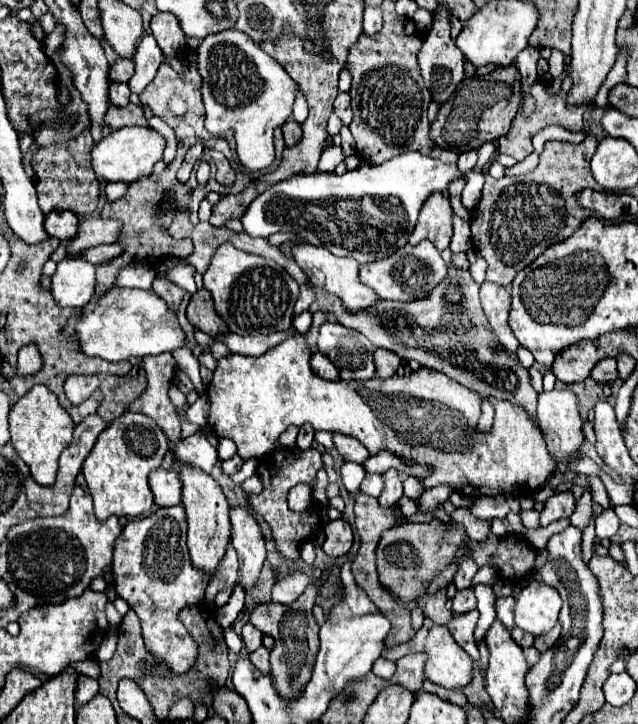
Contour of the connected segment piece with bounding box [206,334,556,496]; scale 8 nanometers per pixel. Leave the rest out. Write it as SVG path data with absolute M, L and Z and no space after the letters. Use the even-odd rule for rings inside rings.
M296 334L296 336L286 336L286 340L282 340L272 350L268 350L258 358L244 356L244 354L228 354L220 358L214 370L214 378L210 382L210 392L206 392L210 400L208 426L216 432L218 438L230 438L236 444L240 458L250 460L270 454L276 448L280 434L288 426L302 426L308 422L316 430L342 432L358 438L370 450L370 454L376 454L378 450L392 450L402 460L426 462L434 466L432 476L424 478L428 488L438 484L450 484L460 492L472 488L476 494L484 494L484 496L496 496L496 494L530 496L540 486L544 486L546 480L556 470L552 458L548 456L540 428L536 426L536 422L532 422L532 416L520 404L512 404L510 400L504 402L492 396L484 398L482 394L474 394L474 390L430 368L420 368L410 376L372 378L364 382L362 380L330 382L318 378L312 372L310 368L312 354L314 350L308 346L306 336ZM484 400L490 400L490 404L494 406L494 426L488 434L476 432L476 422L480 418L480 404Z

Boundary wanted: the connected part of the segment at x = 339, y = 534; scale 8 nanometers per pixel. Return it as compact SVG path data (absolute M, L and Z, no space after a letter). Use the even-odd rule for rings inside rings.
M344 518L326 522L324 534L326 534L326 540L324 540L322 548L324 548L324 552L326 552L328 556L332 556L332 558L346 556L348 550L352 548L352 544L354 544L352 526L350 526Z

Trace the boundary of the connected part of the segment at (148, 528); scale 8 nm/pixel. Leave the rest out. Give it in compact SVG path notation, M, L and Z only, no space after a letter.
M152 512L142 520L130 520L114 542L112 574L116 594L124 598L142 620L146 646L176 674L186 672L194 664L198 648L176 616L184 606L200 604L206 590L206 578L190 566L186 550L186 514Z

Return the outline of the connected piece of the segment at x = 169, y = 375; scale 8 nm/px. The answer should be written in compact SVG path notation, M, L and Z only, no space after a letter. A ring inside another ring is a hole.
M162 352L158 356L146 356L142 362L148 386L140 398L128 404L126 410L142 412L154 418L154 422L164 430L170 442L176 444L180 440L180 416L168 396L176 372L176 362L170 352Z

